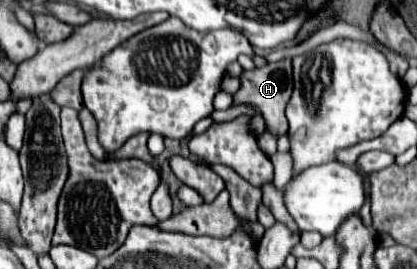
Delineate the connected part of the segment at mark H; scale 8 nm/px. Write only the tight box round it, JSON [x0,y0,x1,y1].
[234,59,292,139]

